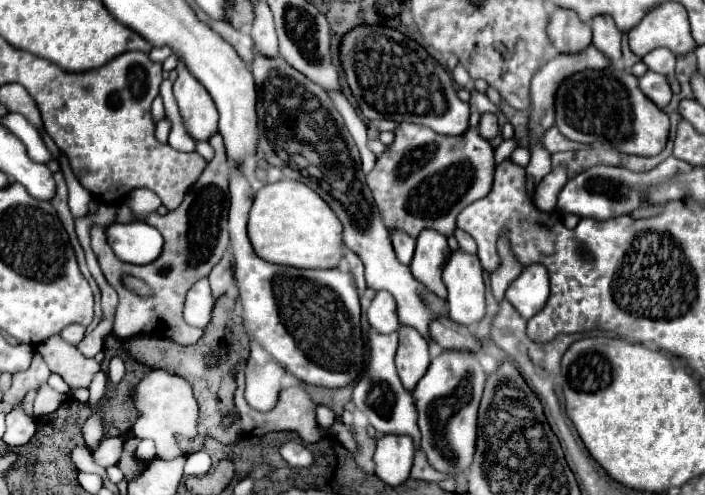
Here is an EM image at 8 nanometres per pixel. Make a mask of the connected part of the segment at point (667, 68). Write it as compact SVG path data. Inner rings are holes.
M655 49L655 51L647 53L641 61L643 61L651 71L667 77L673 93L679 93L679 83L677 83L677 79L675 79L675 57L673 57L671 51Z

